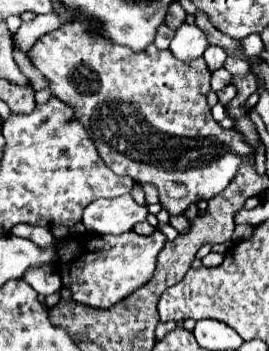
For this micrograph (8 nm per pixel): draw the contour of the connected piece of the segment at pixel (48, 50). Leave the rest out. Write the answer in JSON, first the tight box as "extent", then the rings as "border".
{"extent":[28,17,250,215],"border":[[[80,17],[60,29],[42,35],[28,51],[36,69],[50,81],[52,93],[74,109],[76,119],[84,125],[90,139],[96,143],[102,161],[116,173],[126,175],[136,183],[152,183],[160,193],[160,203],[170,215],[182,215],[188,205],[208,201],[222,193],[236,169],[248,161],[250,149],[236,129],[222,129],[210,115],[206,93],[210,91],[210,71],[206,61],[194,59],[184,63],[172,51],[160,51],[150,45],[142,53],[114,45],[100,33],[92,33],[94,23]]]}

